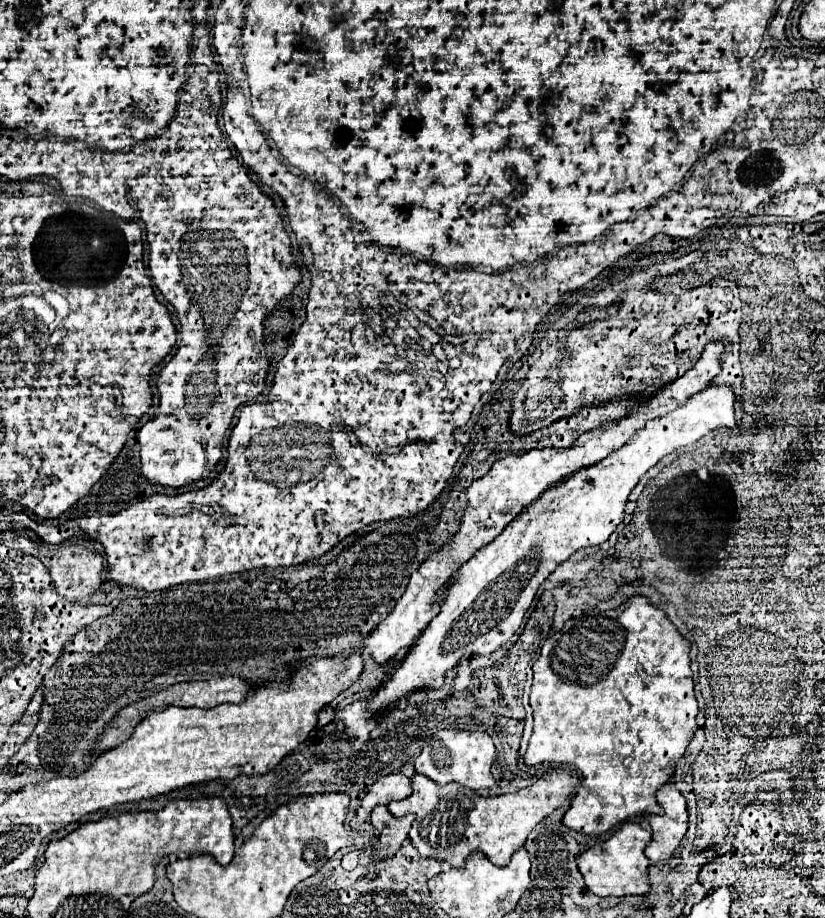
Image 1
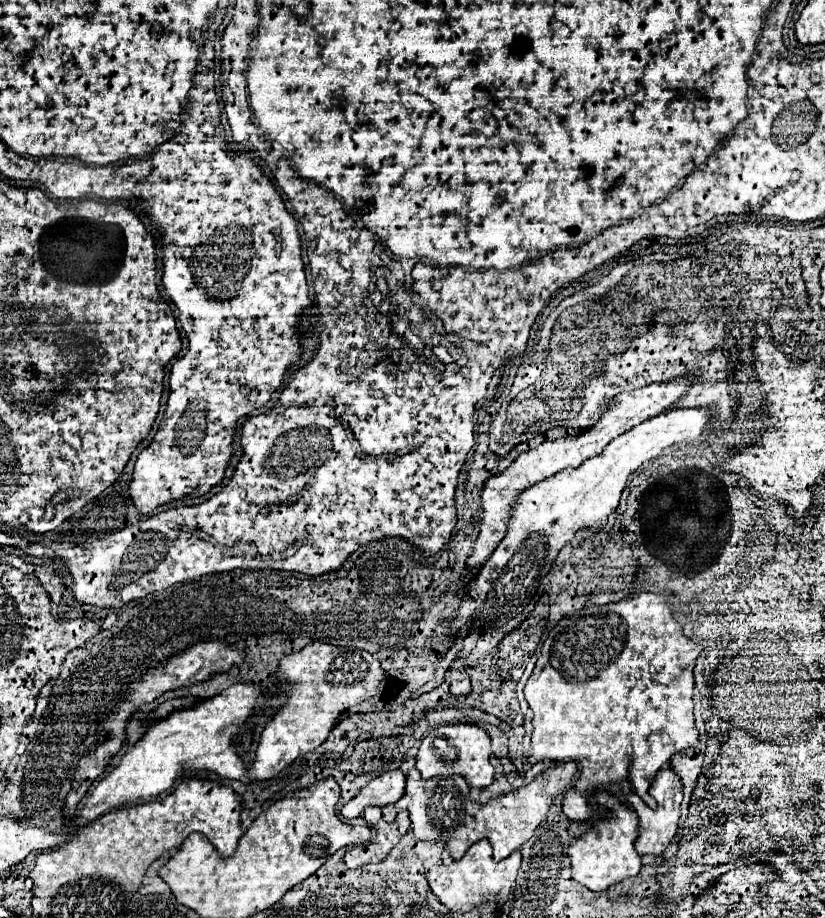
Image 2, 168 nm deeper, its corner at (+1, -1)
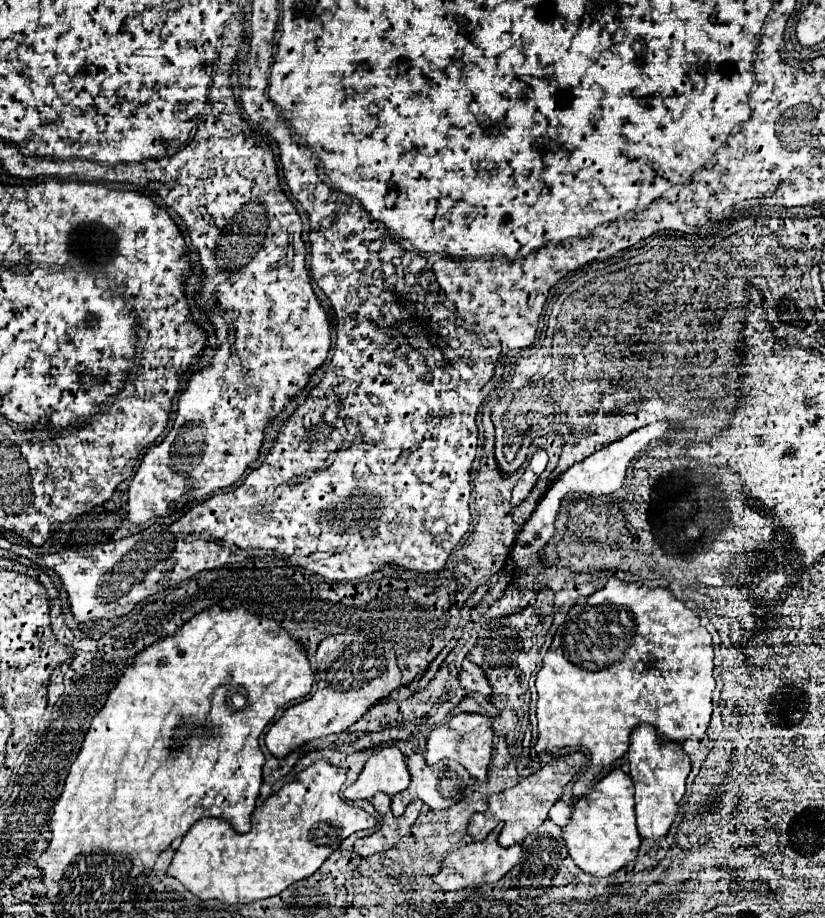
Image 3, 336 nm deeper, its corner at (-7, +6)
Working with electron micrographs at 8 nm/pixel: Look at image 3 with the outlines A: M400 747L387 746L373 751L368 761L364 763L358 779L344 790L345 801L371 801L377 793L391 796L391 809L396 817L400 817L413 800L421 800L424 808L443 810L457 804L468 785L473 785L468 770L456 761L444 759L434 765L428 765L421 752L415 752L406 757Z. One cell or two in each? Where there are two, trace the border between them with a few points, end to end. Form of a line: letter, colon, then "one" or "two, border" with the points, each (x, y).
A: two, border (407, 757), (405, 765), (410, 778), (409, 784), (391, 797)

